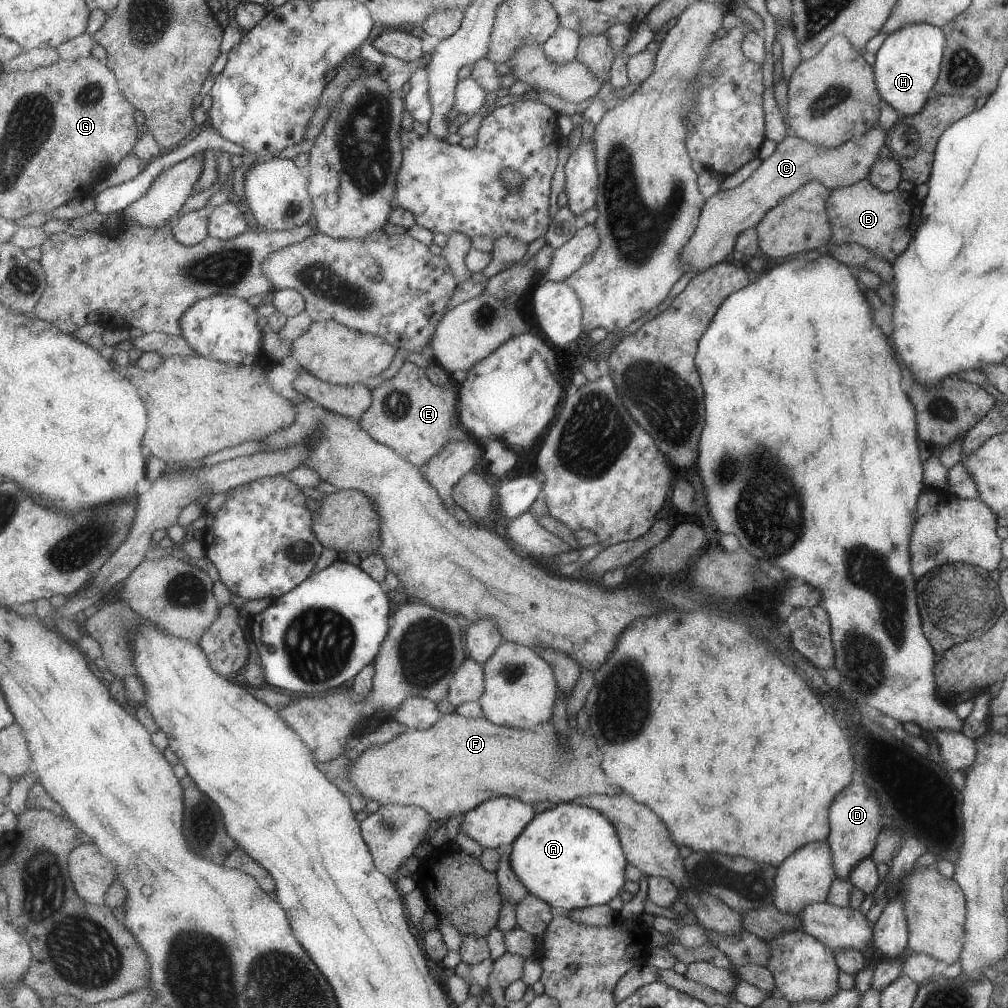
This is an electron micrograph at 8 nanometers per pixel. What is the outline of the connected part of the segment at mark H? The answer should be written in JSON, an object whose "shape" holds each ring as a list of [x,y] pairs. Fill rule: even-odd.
{"shape":[[[927,23],[905,25],[887,35],[875,53],[877,92],[900,118],[917,116],[925,108],[927,94],[939,78],[943,46],[946,46],[943,33],[943,29]]]}

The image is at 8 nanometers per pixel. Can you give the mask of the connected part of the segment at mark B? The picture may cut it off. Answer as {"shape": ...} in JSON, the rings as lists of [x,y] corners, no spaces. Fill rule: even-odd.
{"shape":[[[867,178],[858,180],[848,187],[837,187],[831,190],[827,198],[826,213],[831,226],[832,236],[829,244],[841,245],[845,242],[856,242],[877,257],[891,262],[895,261],[909,244],[913,234],[913,220],[893,220],[891,214],[909,214],[909,206],[905,202],[905,195],[895,187],[891,194],[881,194]]]}

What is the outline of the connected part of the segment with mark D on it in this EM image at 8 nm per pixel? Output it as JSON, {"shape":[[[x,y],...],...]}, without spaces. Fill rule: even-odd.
{"shape":[[[849,784],[841,788],[841,792],[837,792],[837,800],[833,800],[833,808],[829,808],[828,824],[826,840],[830,846],[835,878],[847,879],[852,868],[860,860],[869,857],[874,849],[877,835],[883,826],[879,803],[867,786]]]}

